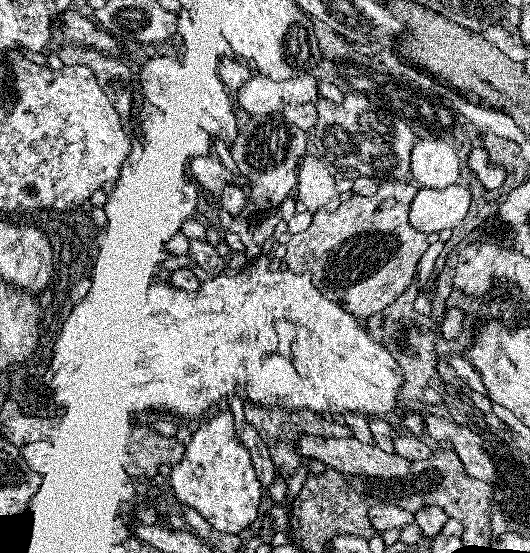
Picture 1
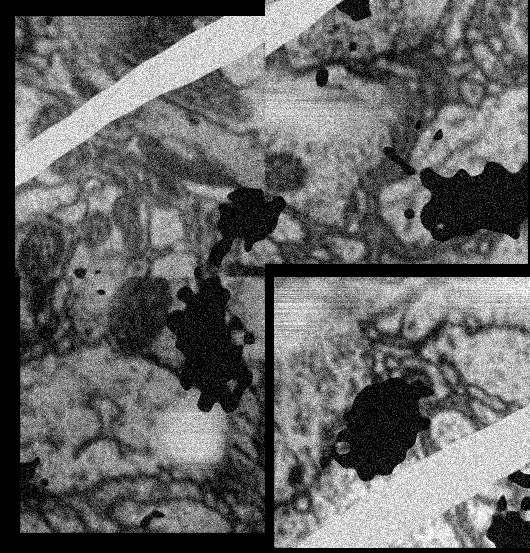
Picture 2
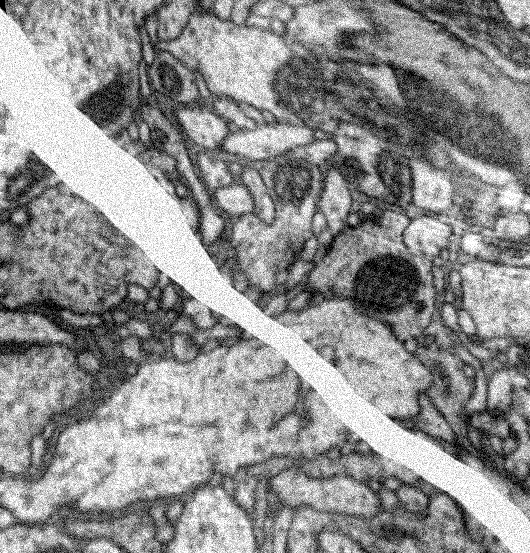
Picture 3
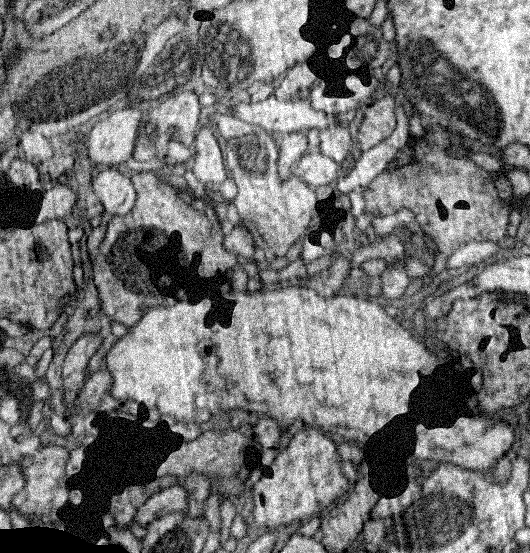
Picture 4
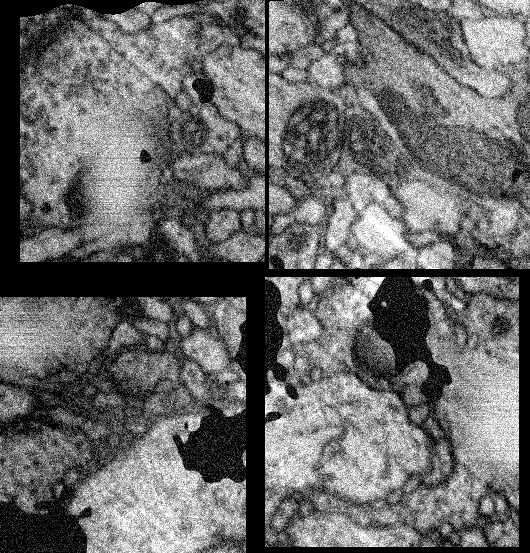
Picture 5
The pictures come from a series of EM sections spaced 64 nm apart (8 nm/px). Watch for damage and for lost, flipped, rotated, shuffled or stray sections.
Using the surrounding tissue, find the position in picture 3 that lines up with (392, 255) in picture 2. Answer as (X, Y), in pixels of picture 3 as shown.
(72, 509)

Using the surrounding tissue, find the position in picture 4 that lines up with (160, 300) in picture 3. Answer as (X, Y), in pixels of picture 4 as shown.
(355, 235)

